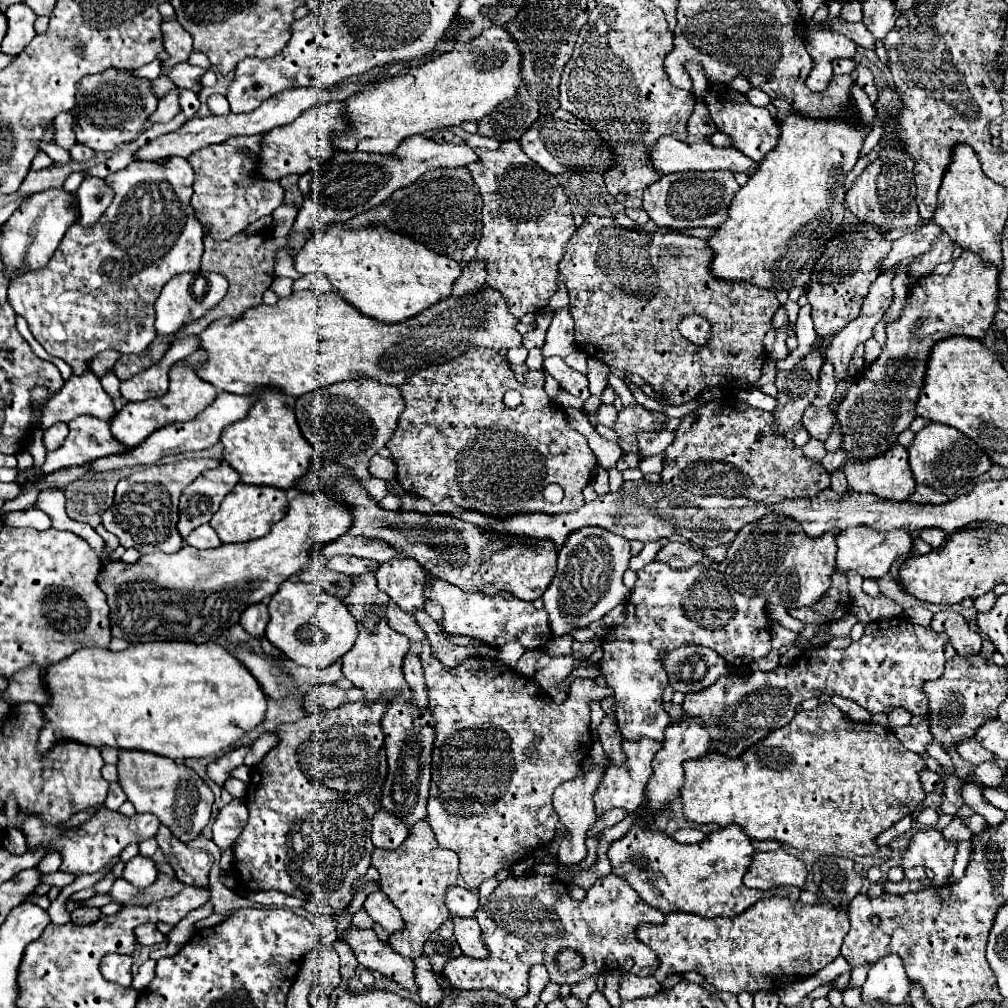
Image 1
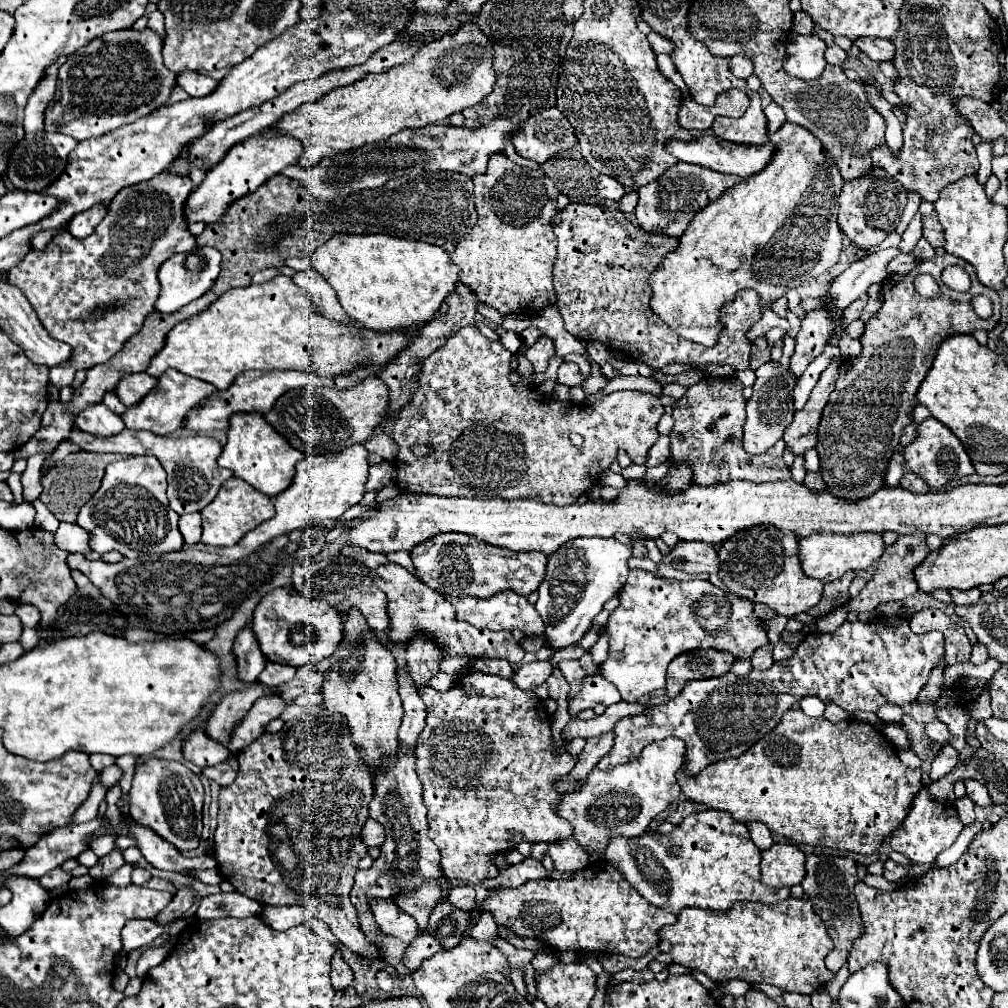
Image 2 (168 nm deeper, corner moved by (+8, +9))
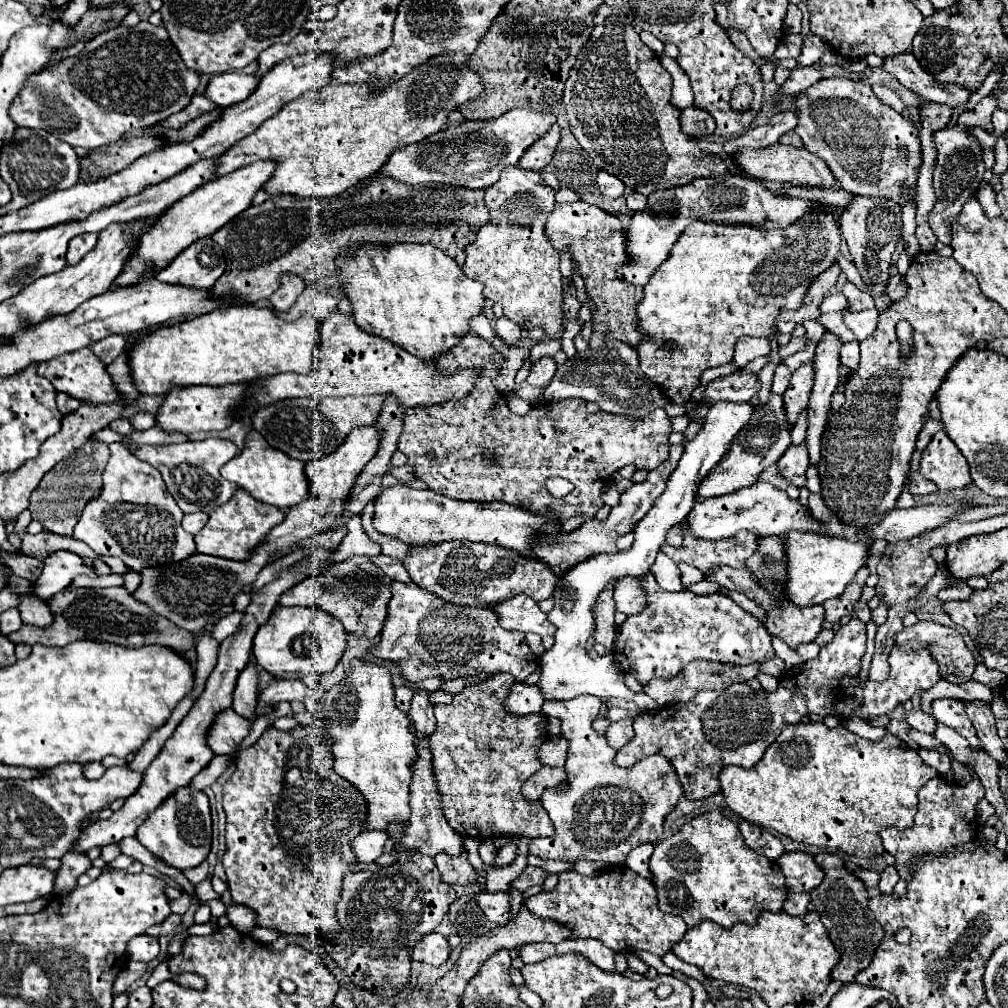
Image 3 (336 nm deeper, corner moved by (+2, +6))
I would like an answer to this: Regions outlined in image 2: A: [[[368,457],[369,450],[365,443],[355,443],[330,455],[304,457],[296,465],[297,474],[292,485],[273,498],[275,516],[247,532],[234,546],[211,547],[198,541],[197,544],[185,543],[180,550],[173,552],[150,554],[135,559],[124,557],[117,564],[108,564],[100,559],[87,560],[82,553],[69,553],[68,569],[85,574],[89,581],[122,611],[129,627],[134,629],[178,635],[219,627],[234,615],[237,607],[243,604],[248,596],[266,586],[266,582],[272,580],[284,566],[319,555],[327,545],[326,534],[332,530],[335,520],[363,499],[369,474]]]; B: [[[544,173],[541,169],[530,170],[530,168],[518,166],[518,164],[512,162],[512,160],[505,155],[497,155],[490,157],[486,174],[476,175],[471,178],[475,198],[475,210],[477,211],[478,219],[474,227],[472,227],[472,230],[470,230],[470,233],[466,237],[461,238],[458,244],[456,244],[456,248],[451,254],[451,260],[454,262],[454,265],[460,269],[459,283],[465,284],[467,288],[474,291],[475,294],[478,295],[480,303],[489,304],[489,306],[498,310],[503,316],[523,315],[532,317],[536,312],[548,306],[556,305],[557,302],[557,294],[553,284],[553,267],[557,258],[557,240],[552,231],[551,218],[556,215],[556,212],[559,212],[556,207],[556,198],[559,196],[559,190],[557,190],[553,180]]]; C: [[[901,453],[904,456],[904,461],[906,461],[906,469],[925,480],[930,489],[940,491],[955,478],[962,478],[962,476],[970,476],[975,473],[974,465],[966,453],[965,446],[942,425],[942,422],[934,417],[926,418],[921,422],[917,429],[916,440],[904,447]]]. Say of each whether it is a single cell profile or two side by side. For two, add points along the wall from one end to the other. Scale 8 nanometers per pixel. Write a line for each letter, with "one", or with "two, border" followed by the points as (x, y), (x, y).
A: one
B: one
C: one

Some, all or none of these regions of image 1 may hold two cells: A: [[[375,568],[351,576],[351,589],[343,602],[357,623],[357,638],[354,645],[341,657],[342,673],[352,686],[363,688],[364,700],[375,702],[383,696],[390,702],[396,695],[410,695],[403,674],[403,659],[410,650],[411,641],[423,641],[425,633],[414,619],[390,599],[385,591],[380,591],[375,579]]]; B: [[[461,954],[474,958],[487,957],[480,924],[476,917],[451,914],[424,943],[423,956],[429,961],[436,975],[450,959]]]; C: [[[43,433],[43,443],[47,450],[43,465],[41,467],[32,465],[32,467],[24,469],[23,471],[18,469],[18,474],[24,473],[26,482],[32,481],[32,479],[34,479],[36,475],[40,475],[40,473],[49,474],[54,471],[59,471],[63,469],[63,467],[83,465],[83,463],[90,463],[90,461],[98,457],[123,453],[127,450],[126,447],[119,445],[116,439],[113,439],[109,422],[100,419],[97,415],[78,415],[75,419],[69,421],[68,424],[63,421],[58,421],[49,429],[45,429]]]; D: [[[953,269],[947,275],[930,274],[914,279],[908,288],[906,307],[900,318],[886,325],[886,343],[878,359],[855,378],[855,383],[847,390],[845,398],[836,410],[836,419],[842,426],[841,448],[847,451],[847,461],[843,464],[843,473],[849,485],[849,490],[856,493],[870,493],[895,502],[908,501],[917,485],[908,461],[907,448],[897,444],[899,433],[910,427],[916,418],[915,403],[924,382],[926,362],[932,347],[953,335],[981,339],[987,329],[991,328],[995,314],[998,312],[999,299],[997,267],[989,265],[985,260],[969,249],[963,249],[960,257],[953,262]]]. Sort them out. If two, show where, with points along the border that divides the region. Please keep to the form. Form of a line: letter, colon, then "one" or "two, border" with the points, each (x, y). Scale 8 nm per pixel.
A: two, border (391, 600), (386, 605), (385, 618), (394, 630), (401, 632), (410, 642)
B: two, border (448, 920), (452, 924), (454, 940), (463, 953)
C: two, border (68, 424), (68, 432), (63, 442), (59, 446), (47, 451)
D: two, border (896, 444), (893, 443), (885, 451), (865, 458), (848, 457)

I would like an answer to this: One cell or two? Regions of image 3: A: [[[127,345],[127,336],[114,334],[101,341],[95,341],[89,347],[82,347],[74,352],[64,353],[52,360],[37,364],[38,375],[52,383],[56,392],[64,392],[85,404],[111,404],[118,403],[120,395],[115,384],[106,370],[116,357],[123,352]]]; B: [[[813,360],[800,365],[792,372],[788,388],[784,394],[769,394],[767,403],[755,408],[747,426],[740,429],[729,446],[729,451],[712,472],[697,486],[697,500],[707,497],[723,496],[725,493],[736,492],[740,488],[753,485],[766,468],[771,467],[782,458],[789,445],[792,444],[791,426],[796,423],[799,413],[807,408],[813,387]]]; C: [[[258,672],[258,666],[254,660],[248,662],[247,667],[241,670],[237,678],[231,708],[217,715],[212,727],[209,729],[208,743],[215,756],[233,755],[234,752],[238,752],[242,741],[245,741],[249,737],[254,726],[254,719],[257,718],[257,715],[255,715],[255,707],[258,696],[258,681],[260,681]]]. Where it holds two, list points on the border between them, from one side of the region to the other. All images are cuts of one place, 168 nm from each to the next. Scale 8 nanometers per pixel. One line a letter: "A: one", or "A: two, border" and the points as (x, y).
A: two, border (89, 345), (89, 348), (105, 366)
B: two, border (783, 395), (784, 416), (790, 427)
C: two, border (231, 709), (241, 716), (253, 720)

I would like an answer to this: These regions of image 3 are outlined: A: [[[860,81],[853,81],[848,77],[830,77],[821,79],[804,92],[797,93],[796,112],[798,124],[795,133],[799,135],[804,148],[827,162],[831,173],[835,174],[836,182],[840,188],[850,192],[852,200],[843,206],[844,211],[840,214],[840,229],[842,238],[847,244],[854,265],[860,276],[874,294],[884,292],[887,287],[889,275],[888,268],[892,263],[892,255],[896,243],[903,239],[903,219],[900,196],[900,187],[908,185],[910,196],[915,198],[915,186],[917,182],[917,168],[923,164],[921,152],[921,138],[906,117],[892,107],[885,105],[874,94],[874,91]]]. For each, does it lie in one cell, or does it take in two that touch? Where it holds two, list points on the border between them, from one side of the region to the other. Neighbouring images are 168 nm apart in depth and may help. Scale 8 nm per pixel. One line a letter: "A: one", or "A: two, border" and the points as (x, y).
A: two, border (853, 196), (855, 194), (883, 196), (886, 199), (893, 200), (900, 206)

